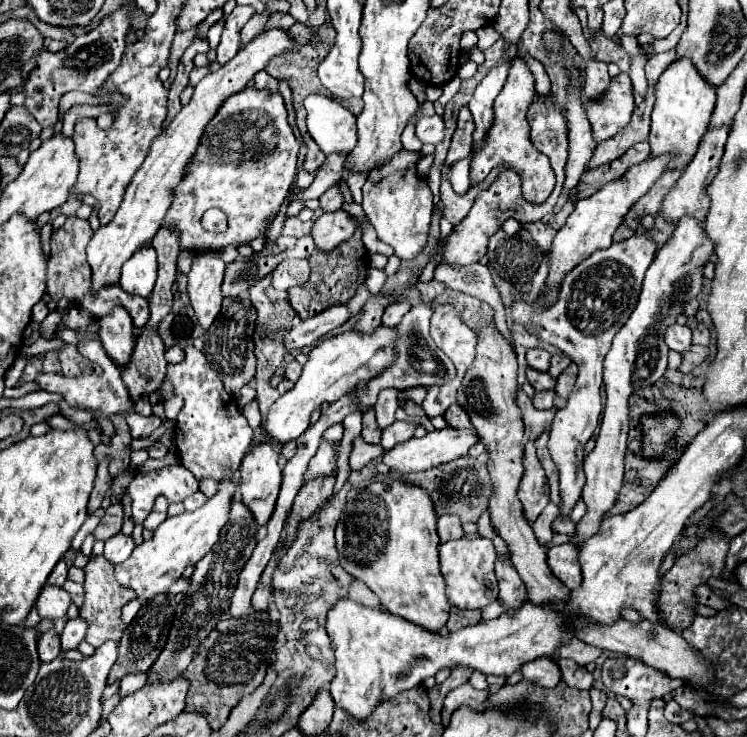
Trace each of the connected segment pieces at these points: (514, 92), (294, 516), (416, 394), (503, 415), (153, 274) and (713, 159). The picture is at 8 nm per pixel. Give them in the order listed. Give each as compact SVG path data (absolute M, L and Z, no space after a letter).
M513 57L511 59L511 69L509 69L509 77L501 89L501 93L495 99L495 121L487 133L487 143L481 151L475 153L473 161L471 161L471 185L483 181L489 171L493 167L497 167L499 163L509 163L511 169L515 169L521 175L521 183L523 183L523 195L527 201L531 203L543 203L549 193L553 191L555 185L555 173L547 161L547 157L543 157L539 151L533 149L531 139L529 139L529 125L527 125L527 109L531 107L531 101L535 99L537 91L535 91L535 79L531 69L527 67L523 57Z
M337 471L331 473L331 477L323 477L323 481L307 481L297 497L295 497L295 503L291 507L291 513L289 513L289 521L285 525L285 531L287 531L287 541L285 541L285 549L293 543L295 539L295 529L297 529L297 523L311 517L315 511L319 511L323 507L323 503L327 501L329 495L333 495L333 487L335 487L335 481L337 481Z
M413 387L413 389L405 389L405 391L399 392L398 404L400 405L402 400L411 400L420 405L423 402L423 397L427 397L427 389L425 389L425 387Z
M483 327L479 333L477 357L465 375L463 385L457 391L457 403L471 417L471 423L477 429L479 439L489 453L487 471L491 477L491 501L489 501L491 521L509 547L511 561L527 587L529 601L545 603L551 597L567 599L569 589L565 589L565 585L547 567L545 561L547 551L535 539L535 533L529 521L525 521L523 507L519 505L517 497L517 487L523 477L523 441L525 441L525 427L523 427L521 409L517 405L517 391L519 383L517 383L515 351L495 327Z
M143 245L133 253L129 261L125 261L119 285L127 293L147 297L153 291L155 279L157 279L157 253L151 245Z
M713 129L713 131L709 131L709 133L703 135L703 141L701 141L695 157L689 161L683 177L669 191L669 195L665 197L665 201L661 205L661 211L659 213L667 221L677 223L679 217L683 217L683 215L693 215L699 221L705 219L705 215L709 213L709 207L711 207L711 197L707 197L707 187L713 181L713 177L719 173L719 161L723 157L723 147L727 143L727 135L729 135L729 129Z

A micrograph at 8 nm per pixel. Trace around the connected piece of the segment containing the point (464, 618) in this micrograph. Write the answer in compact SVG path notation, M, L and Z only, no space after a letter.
M451 607L451 617L447 621L447 629L455 631L455 629L463 629L463 627L475 625L479 621L481 621L481 611L465 611L465 609Z

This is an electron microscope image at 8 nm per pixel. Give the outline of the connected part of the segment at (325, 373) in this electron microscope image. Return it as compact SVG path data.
M381 325L373 333L345 331L339 335L323 337L309 353L307 363L303 365L303 373L297 379L295 387L281 395L269 409L265 433L279 439L281 443L297 439L307 427L311 413L319 409L323 403L335 403L339 397L347 395L359 383L379 377L391 361L395 361L395 343L399 341L399 331L395 327Z

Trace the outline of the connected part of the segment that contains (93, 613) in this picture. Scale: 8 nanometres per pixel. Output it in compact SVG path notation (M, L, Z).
M101 555L101 557L93 557L89 559L89 563L85 565L85 603L79 611L79 615L89 623L89 631L85 635L85 641L93 647L99 647L103 641L107 639L115 639L119 641L121 639L121 633L123 629L127 627L123 621L121 621L121 607L127 605L131 599L135 599L135 591L119 585L113 577L113 565Z

